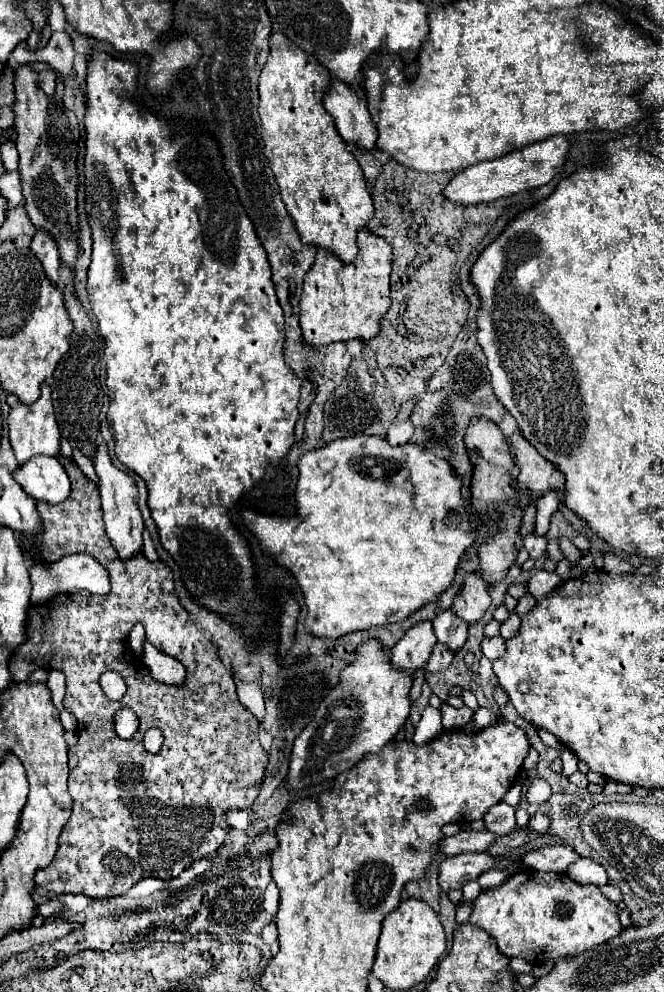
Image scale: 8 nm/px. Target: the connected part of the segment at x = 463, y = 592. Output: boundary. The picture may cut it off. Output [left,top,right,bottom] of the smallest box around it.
[454,572,490,624]

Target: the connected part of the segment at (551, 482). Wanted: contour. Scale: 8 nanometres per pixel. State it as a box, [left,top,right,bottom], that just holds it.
[508,432,564,494]

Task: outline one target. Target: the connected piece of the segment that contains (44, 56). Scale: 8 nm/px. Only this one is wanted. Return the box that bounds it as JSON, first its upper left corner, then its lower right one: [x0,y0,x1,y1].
[36,32,74,78]

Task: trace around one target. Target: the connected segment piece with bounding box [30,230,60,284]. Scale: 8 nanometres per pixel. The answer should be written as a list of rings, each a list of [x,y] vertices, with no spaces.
[[[36,230],[34,238],[32,238],[32,244],[30,244],[30,250],[40,258],[48,278],[58,284],[58,258],[60,258],[60,254],[58,254],[56,242],[50,236],[50,232]]]

